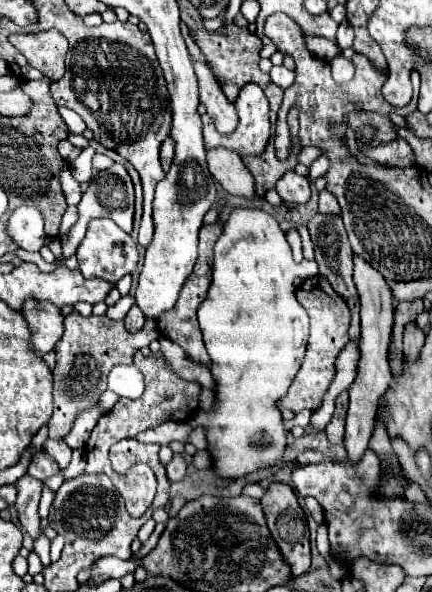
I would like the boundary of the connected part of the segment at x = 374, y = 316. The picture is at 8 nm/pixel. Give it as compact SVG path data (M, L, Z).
M358 254L352 256L354 260L354 282L360 294L360 318L362 318L362 338L360 338L360 362L358 362L358 374L354 384L350 386L350 408L348 408L348 418L346 418L346 450L348 458L352 462L360 460L368 440L374 430L376 422L376 412L378 412L378 402L380 396L388 390L392 372L388 364L388 344L392 336L392 324L394 324L394 298L388 282L374 270L366 260L358 258Z

